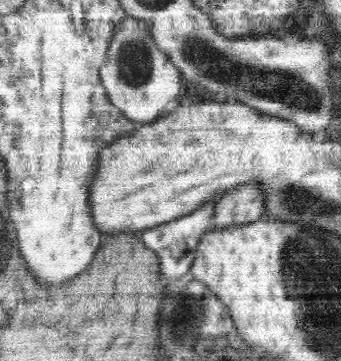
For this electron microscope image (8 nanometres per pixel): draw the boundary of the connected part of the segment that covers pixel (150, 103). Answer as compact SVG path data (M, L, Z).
M125 14L124 20L112 33L114 38L110 42L106 60L99 70L102 86L107 92L109 101L129 121L138 125L151 123L183 95L180 73L169 58L158 50L143 22Z

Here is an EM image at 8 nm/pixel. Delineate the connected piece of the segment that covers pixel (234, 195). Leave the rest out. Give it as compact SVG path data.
M255 180L228 190L216 203L211 228L228 228L256 222L264 212L263 192Z

